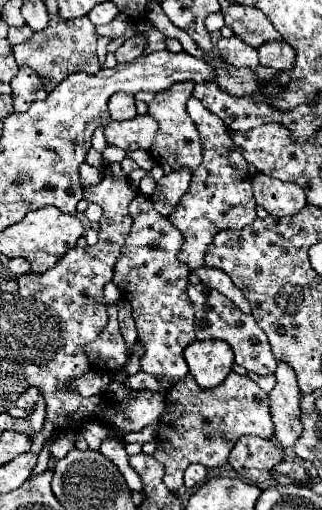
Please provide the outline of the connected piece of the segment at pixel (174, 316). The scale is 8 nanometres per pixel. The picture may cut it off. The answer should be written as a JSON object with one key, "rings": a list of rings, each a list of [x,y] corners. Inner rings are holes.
{"rings":[[[139,193],[139,197],[135,197],[129,205],[129,211],[133,217],[133,227],[115,263],[113,283],[121,289],[123,299],[133,305],[139,341],[145,347],[141,369],[155,377],[167,375],[173,383],[177,383],[177,379],[183,379],[189,373],[183,359],[183,349],[195,341],[195,315],[187,297],[189,269],[177,259],[177,251],[185,239],[181,239],[181,233],[169,223],[167,217],[157,215],[145,195]]]}

